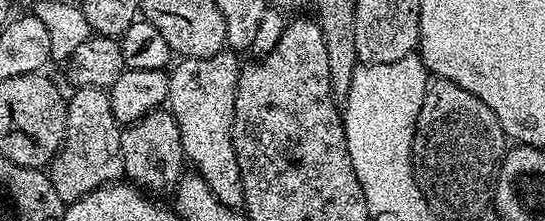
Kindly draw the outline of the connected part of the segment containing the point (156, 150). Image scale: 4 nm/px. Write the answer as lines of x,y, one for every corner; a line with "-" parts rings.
165,107
144,114
144,118
135,124
125,125
120,146
124,154
125,179
150,194
158,194
154,192
162,192
165,188
173,189
184,175
182,167
188,164
180,138
180,126
176,126
176,118

